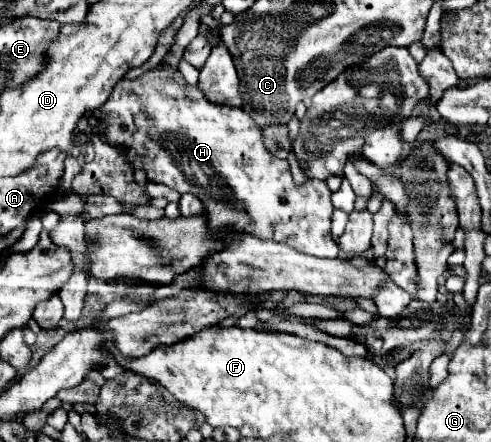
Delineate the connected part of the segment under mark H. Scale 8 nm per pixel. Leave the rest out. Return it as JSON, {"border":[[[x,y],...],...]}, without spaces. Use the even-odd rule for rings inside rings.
{"border":[[[165,59],[155,69],[149,69],[139,79],[123,79],[113,89],[111,99],[99,109],[99,117],[105,121],[105,141],[111,147],[127,149],[125,157],[131,169],[143,169],[147,181],[161,183],[179,193],[193,193],[205,205],[205,215],[213,229],[235,227],[241,233],[255,235],[257,239],[269,239],[285,243],[301,253],[315,257],[337,257],[339,247],[331,237],[331,191],[325,181],[311,179],[301,187],[295,187],[287,161],[277,159],[263,147],[263,137],[257,123],[241,107],[221,105],[209,101],[197,85],[187,85],[181,73],[167,67]]]}

